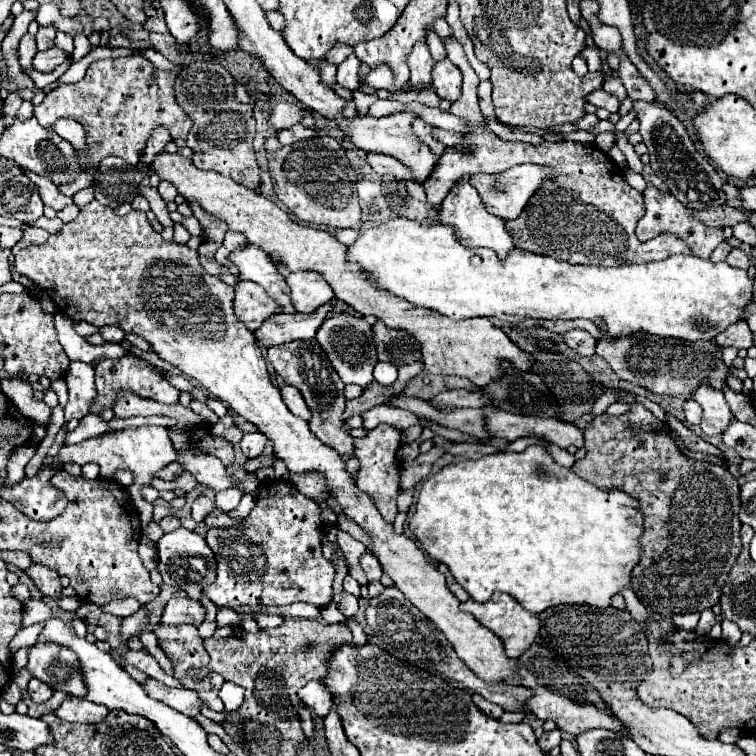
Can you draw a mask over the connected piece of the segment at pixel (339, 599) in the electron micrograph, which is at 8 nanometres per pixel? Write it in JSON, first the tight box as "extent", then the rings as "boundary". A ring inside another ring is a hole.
{"extent":[332,593,358,619],"boundary":[[[336,593],[334,597],[332,597],[332,601],[340,607],[340,611],[350,619],[350,617],[354,617],[356,615],[356,611],[358,611],[358,599],[354,597],[354,595],[350,595],[350,593]]]}

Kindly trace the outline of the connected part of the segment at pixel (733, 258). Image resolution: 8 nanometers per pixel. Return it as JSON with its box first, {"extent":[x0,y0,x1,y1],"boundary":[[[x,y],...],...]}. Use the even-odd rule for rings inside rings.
{"extent":[726,249,750,269],"boundary":[[[732,249],[732,253],[726,257],[726,263],[732,265],[732,267],[738,267],[738,269],[748,269],[750,267],[748,255],[742,249]]]}

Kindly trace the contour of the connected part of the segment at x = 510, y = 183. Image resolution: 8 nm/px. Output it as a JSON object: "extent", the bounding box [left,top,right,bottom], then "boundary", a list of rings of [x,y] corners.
{"extent":[470,163,548,219],"boundary":[[[524,163],[524,165],[516,165],[504,173],[496,173],[496,175],[486,175],[486,173],[474,173],[470,177],[470,183],[476,187],[476,191],[482,195],[482,201],[486,205],[486,209],[500,217],[500,219],[516,219],[524,205],[528,203],[528,199],[534,195],[536,189],[540,189],[540,183],[548,177],[548,167],[536,167],[532,163]]]}

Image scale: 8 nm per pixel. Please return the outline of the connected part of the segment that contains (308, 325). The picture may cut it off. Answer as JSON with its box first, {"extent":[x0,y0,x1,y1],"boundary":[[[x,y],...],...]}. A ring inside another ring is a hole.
{"extent":[254,297,336,347],"boundary":[[[336,297],[318,307],[314,313],[292,313],[292,315],[274,315],[272,319],[266,319],[264,325],[254,333],[256,339],[268,347],[268,345],[280,345],[284,341],[294,341],[294,339],[312,339],[322,325],[322,321],[328,317],[328,313],[336,305]]]}

